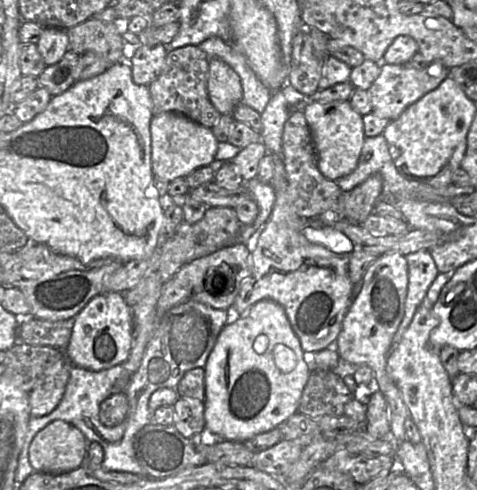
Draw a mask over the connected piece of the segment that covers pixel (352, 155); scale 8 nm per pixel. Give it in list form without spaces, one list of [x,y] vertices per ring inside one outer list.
[[[349,100],[309,102],[303,111],[311,131],[318,169],[323,176],[336,181],[353,172],[357,167],[365,139],[363,116],[352,108]]]

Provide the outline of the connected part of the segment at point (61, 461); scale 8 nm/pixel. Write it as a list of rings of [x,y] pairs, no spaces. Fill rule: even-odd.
[[[54,420],[33,438],[30,464],[34,471],[48,474],[70,472],[84,464],[87,443],[78,428],[64,420]]]

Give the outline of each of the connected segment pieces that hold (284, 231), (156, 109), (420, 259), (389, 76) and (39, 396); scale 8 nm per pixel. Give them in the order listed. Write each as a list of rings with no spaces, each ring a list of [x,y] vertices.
[[[271,156],[273,160],[273,177],[271,185],[275,190],[275,202],[271,215],[258,233],[252,244],[248,244],[251,252],[251,273],[242,283],[233,305],[226,309],[229,320],[244,314],[249,308],[262,299],[271,299],[280,304],[289,319],[291,327],[300,340],[303,351],[313,354],[330,347],[337,340],[342,328],[342,321],[352,304],[353,283],[349,277],[349,261],[351,253],[335,253],[323,245],[312,243],[303,234],[306,225],[314,222],[316,226],[330,226],[320,218],[319,221],[300,217],[290,202],[288,178],[284,161]]]
[[[194,45],[169,51],[160,75],[148,85],[152,100],[152,114],[169,111],[182,113],[191,120],[212,128],[221,113],[212,105],[208,96],[209,60],[207,54]]]
[[[421,249],[405,255],[405,258],[408,265],[408,287],[405,299],[405,313],[393,337],[391,351],[394,350],[401,341],[415,312],[425,300],[430,285],[440,273],[434,263],[430,250]]]
[[[382,62],[380,74],[368,90],[372,111],[376,116],[390,121],[396,120],[411,104],[428,92],[436,89],[449,77],[449,69],[441,63],[431,63],[423,69],[415,69],[408,65],[394,65]]]
[[[67,357],[45,369],[29,393],[31,417],[52,412],[60,403],[69,379],[72,364]]]

